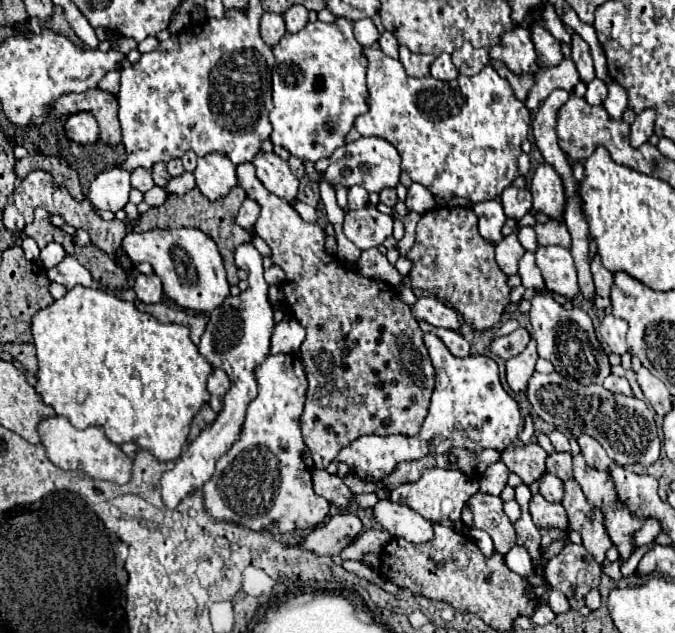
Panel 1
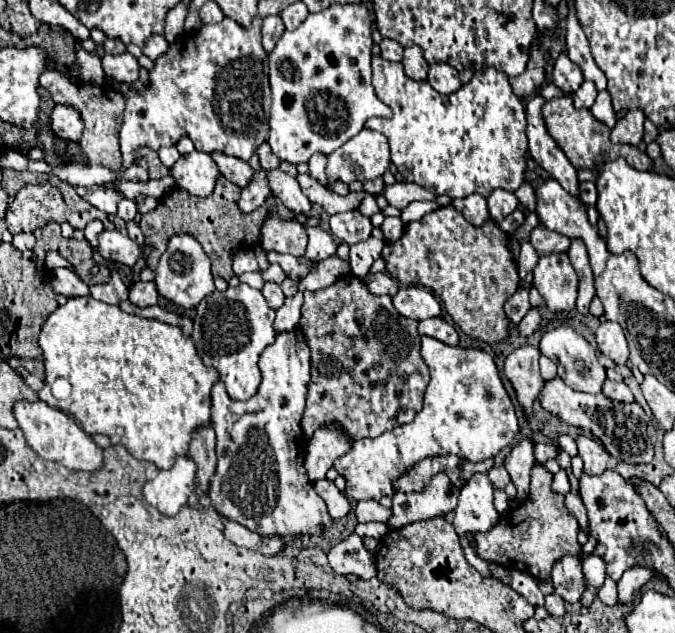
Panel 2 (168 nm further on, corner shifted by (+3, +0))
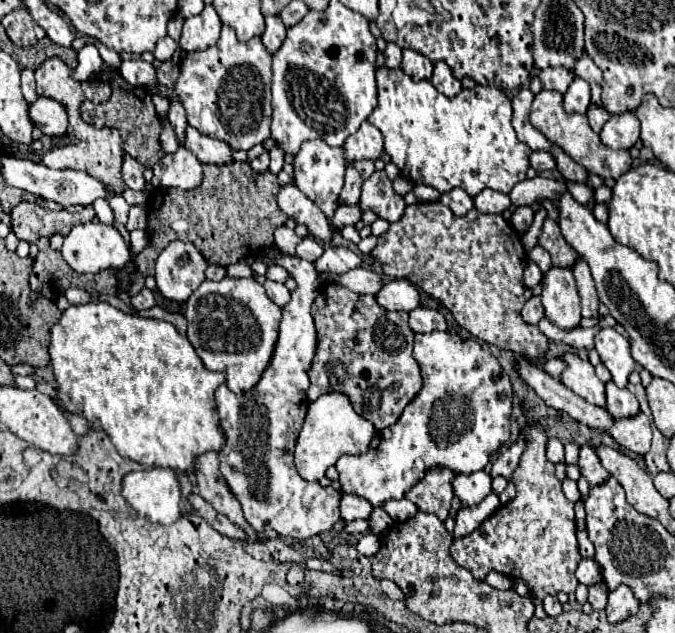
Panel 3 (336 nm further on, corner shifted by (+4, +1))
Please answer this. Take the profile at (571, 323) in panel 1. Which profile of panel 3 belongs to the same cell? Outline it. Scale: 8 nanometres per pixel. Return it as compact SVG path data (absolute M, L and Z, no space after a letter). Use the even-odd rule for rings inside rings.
M574 352L562 354L562 360L566 362L566 370L562 372L562 382L578 396L582 396L586 402L604 406L606 396L604 396L604 382L596 376L594 366Z

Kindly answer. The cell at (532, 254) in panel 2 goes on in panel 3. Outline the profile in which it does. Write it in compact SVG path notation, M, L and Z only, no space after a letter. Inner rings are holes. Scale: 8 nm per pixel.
M538 210L536 216L534 216L532 226L528 228L528 232L526 232L524 238L522 238L522 244L524 244L524 248L526 248L528 252L530 252L530 250L536 246L536 242L538 242L538 234L540 234L540 226L542 226L544 216L546 216L546 212L544 212L544 210Z

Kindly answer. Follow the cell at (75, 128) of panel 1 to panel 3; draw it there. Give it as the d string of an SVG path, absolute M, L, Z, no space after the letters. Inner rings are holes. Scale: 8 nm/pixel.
M38 98L30 104L30 118L46 136L64 136L68 132L68 114L52 98Z

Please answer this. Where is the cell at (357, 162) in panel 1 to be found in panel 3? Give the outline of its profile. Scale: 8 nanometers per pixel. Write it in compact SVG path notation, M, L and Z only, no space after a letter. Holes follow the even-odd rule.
M364 122L356 134L346 138L342 148L344 148L344 158L348 164L354 164L356 160L374 162L384 152L384 136L376 126L372 126L370 122Z

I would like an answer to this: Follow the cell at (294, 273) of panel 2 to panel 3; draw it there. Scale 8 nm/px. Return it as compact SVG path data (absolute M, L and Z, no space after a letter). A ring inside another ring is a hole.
M264 248L262 256L286 268L288 274L296 280L296 290L292 292L292 300L282 308L280 334L272 360L260 382L248 390L254 392L254 398L248 392L244 392L240 398L224 384L216 390L220 428L226 434L226 444L220 450L220 472L230 492L240 502L246 522L256 532L270 526L280 536L302 540L330 530L340 520L342 498L340 492L330 486L322 488L318 482L304 480L294 468L294 446L309 406L308 370L316 350L316 330L310 316L310 306L320 290L320 282L312 262L290 254L276 256L274 248ZM276 386L280 386L280 390L274 390Z

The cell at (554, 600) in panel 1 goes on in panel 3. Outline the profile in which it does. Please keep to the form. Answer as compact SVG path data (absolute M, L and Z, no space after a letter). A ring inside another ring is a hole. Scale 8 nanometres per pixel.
M546 596L546 598L544 598L544 612L546 612L548 616L558 616L558 614L562 612L562 604L558 602L556 596Z

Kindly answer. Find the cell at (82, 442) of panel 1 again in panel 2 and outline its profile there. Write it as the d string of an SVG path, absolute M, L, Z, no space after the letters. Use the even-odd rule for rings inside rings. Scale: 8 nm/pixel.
M17 401L13 405L13 415L23 431L29 447L43 459L61 463L75 471L95 471L103 465L103 451L93 443L93 439L63 411L43 403L43 401Z

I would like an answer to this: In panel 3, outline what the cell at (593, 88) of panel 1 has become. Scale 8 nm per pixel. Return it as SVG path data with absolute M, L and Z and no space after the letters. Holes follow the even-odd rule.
M574 78L572 86L564 94L564 110L586 114L588 106L590 106L590 86L582 78Z

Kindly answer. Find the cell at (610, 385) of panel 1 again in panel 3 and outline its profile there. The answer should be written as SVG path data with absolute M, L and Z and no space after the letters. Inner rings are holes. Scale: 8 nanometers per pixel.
M612 380L606 382L606 410L618 418L626 418L640 412L636 396L628 388L618 388Z

